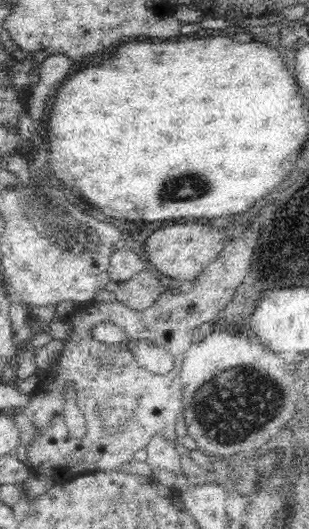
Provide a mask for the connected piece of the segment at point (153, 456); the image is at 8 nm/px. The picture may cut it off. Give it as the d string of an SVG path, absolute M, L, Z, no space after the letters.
M152 437L146 445L146 453L148 457L145 462L156 469L166 469L172 471L176 475L183 473L182 465L180 465L179 453L175 449L174 440L162 437Z

